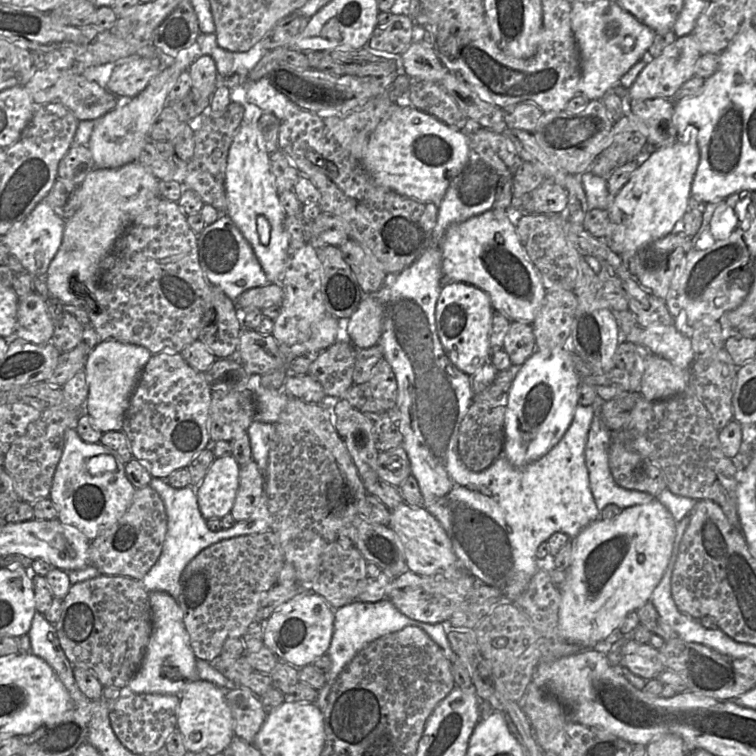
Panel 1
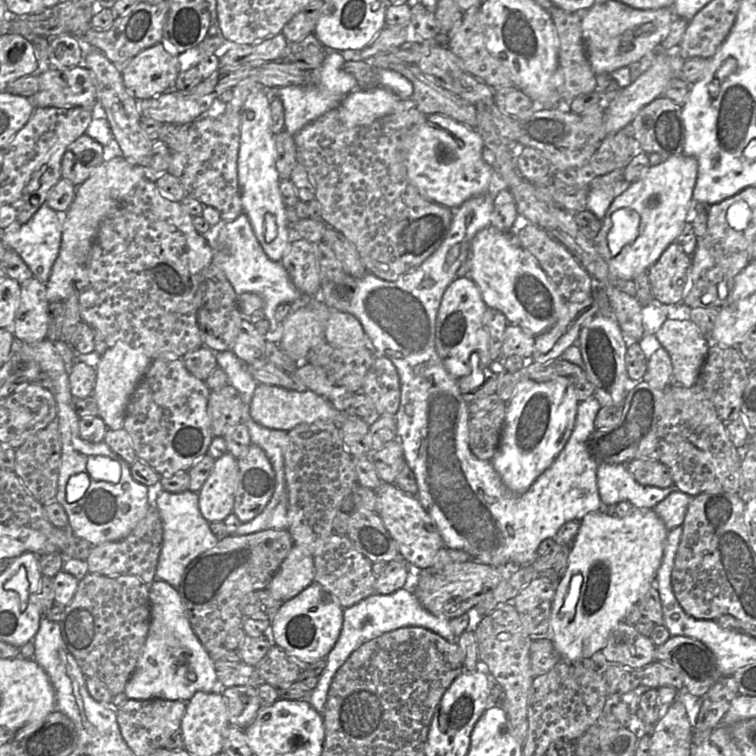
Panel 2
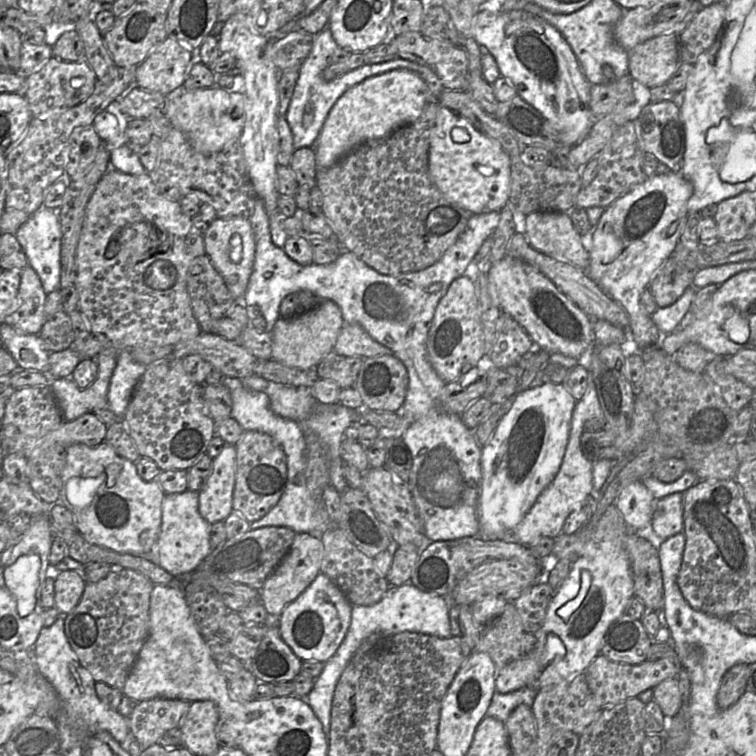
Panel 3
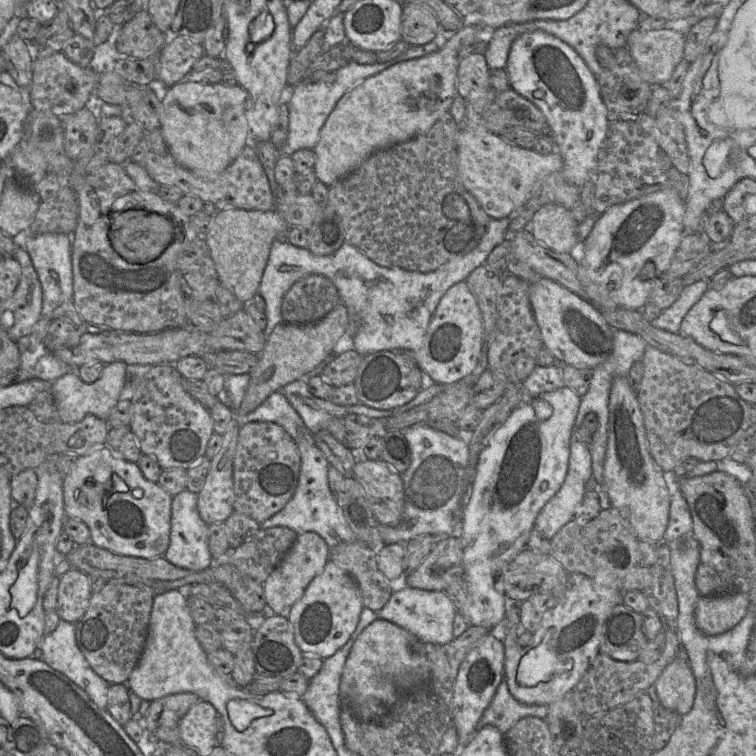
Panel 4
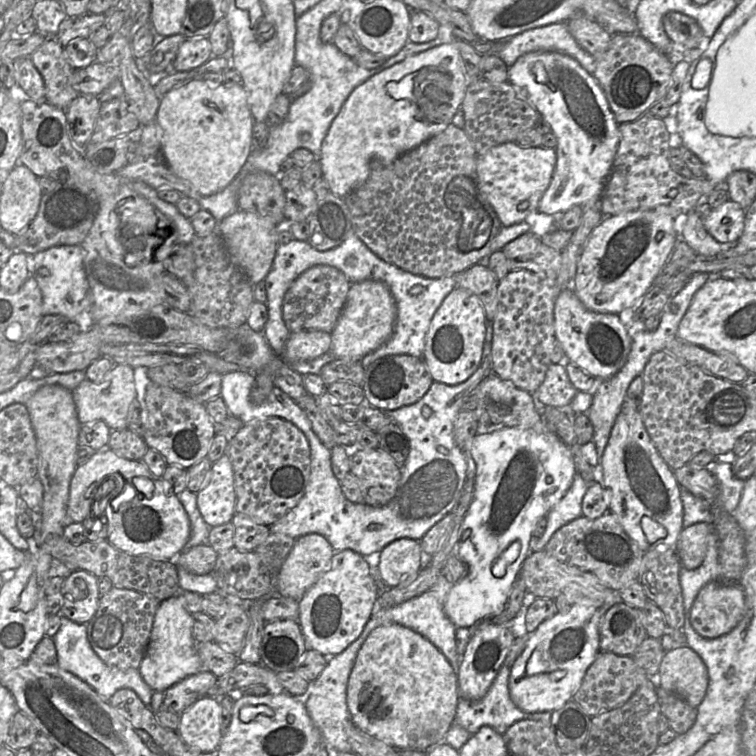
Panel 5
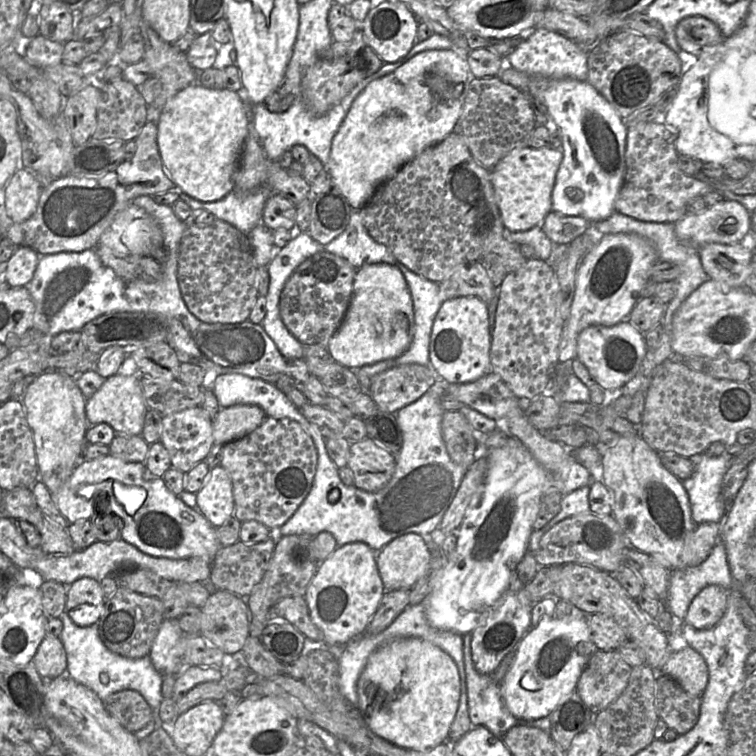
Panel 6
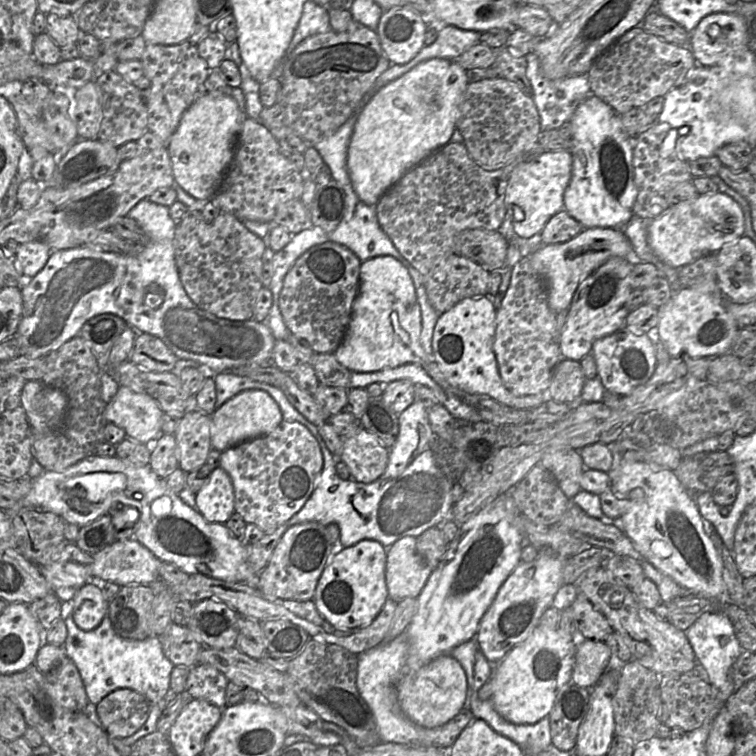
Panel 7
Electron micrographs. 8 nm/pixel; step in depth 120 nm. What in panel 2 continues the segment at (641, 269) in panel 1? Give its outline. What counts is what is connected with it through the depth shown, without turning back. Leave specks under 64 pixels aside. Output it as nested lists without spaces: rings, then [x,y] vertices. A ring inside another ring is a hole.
[[[676,241],[648,268],[647,276],[654,299],[662,304],[678,304],[689,288],[691,256]]]

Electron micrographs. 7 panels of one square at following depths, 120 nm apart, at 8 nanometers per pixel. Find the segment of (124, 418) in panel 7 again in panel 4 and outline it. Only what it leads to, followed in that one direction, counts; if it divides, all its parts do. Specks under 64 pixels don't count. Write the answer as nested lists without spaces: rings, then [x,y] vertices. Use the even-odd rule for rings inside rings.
[[[115,361],[104,365],[100,377],[93,383],[83,382],[76,370],[71,370],[51,383],[50,393],[54,399],[57,417],[65,423],[76,423],[88,415],[107,422],[108,415],[118,403],[127,382],[127,364]]]

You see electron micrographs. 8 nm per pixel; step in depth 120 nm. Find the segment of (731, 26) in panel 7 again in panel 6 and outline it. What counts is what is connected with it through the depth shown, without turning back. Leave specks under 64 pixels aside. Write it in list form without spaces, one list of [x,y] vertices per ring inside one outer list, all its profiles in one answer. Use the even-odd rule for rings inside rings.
[[[702,16],[682,19],[676,26],[675,35],[679,47],[694,56],[725,39],[715,23]]]

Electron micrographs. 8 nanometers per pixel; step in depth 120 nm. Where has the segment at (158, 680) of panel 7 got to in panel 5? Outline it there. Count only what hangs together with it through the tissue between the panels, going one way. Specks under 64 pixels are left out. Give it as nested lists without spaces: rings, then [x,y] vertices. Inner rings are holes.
[[[62,616],[61,627],[52,639],[57,652],[56,664],[91,686],[104,701],[108,702],[118,689],[128,688],[133,690],[146,706],[150,706],[154,691],[143,680],[139,669],[120,670],[104,663],[89,643],[87,624],[78,624],[66,616]]]

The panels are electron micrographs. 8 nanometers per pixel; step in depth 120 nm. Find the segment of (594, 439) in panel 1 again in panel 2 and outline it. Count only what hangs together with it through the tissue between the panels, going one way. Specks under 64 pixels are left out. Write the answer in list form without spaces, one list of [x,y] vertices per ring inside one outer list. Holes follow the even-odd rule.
[[[599,464],[597,486],[603,506],[628,501],[639,509],[653,509],[671,492],[677,490],[674,485],[667,488],[641,485],[634,480],[625,464]]]

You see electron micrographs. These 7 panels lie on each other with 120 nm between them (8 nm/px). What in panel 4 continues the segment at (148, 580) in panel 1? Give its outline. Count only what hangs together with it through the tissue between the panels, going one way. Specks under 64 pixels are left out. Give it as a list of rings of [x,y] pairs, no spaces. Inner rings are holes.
[[[184,489],[172,499],[169,546],[164,557],[177,567],[200,571],[216,563],[208,546],[208,525],[201,519],[197,508],[197,494]]]

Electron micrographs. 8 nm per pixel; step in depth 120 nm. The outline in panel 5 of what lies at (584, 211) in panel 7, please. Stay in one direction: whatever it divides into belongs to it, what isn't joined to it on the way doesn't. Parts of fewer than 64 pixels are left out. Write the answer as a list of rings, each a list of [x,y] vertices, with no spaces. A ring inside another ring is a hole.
[[[552,51],[529,52],[508,69],[508,81],[549,123],[557,138],[557,161],[537,211],[559,217],[575,205],[597,204],[619,143],[618,123],[593,76],[574,58]]]

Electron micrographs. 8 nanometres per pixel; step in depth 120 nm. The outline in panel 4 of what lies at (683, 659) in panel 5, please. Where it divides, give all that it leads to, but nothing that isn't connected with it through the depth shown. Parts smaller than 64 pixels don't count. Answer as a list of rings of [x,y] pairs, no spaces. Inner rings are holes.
[[[675,658],[661,672],[655,682],[655,688],[659,702],[663,707],[674,710],[681,716],[687,714],[692,709],[696,693],[695,678],[689,666],[689,659],[686,662]]]

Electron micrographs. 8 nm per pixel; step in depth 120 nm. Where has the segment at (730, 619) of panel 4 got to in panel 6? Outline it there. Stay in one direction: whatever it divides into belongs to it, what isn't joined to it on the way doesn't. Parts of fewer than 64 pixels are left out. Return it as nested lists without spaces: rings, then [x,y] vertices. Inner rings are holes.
[[[719,585],[703,588],[690,603],[685,623],[699,630],[715,626],[726,610],[728,590]]]

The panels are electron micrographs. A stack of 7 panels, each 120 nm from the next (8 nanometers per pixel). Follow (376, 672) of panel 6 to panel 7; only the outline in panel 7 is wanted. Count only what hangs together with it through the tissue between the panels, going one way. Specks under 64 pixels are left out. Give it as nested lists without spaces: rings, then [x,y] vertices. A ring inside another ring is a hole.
[[[443,654],[415,671],[406,669],[399,681],[397,697],[401,711],[413,723],[440,727],[453,719],[464,707],[467,677],[464,669],[450,654]]]

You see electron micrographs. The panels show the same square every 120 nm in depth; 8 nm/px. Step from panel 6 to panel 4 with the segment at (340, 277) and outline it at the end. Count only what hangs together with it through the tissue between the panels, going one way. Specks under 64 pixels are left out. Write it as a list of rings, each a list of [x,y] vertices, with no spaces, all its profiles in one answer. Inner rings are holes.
[[[323,275],[306,276],[292,285],[285,294],[281,312],[283,321],[290,324],[308,324],[324,318],[334,307],[342,303],[335,285]]]

